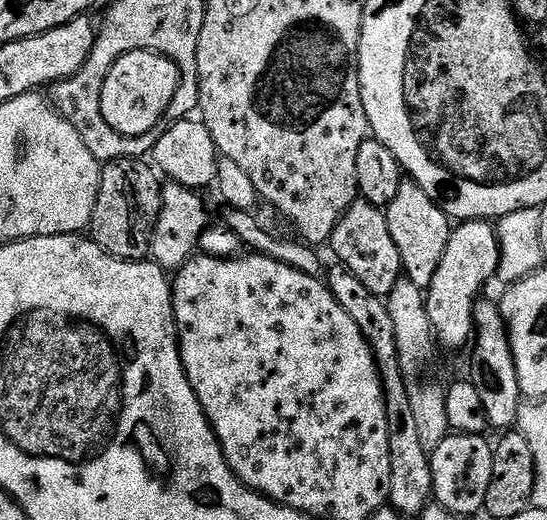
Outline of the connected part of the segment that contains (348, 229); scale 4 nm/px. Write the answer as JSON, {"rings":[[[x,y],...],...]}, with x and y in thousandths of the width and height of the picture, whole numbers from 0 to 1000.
{"rings":[[[653,383],[627,408],[627,417],[605,452],[601,479],[612,485],[611,500],[618,508],[629,510],[640,525],[653,529],[662,548],[691,571],[709,571],[737,533],[733,490],[718,467],[718,452],[711,452],[706,408],[673,387]]]}

